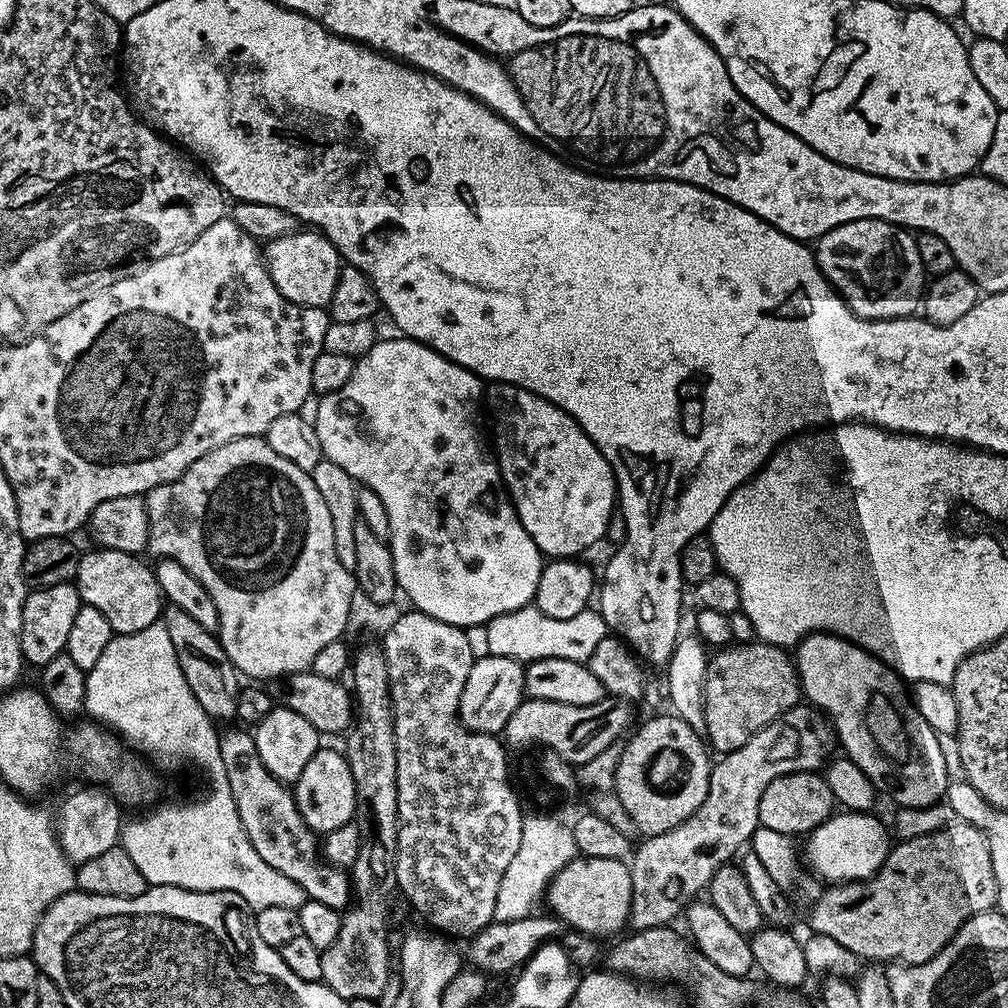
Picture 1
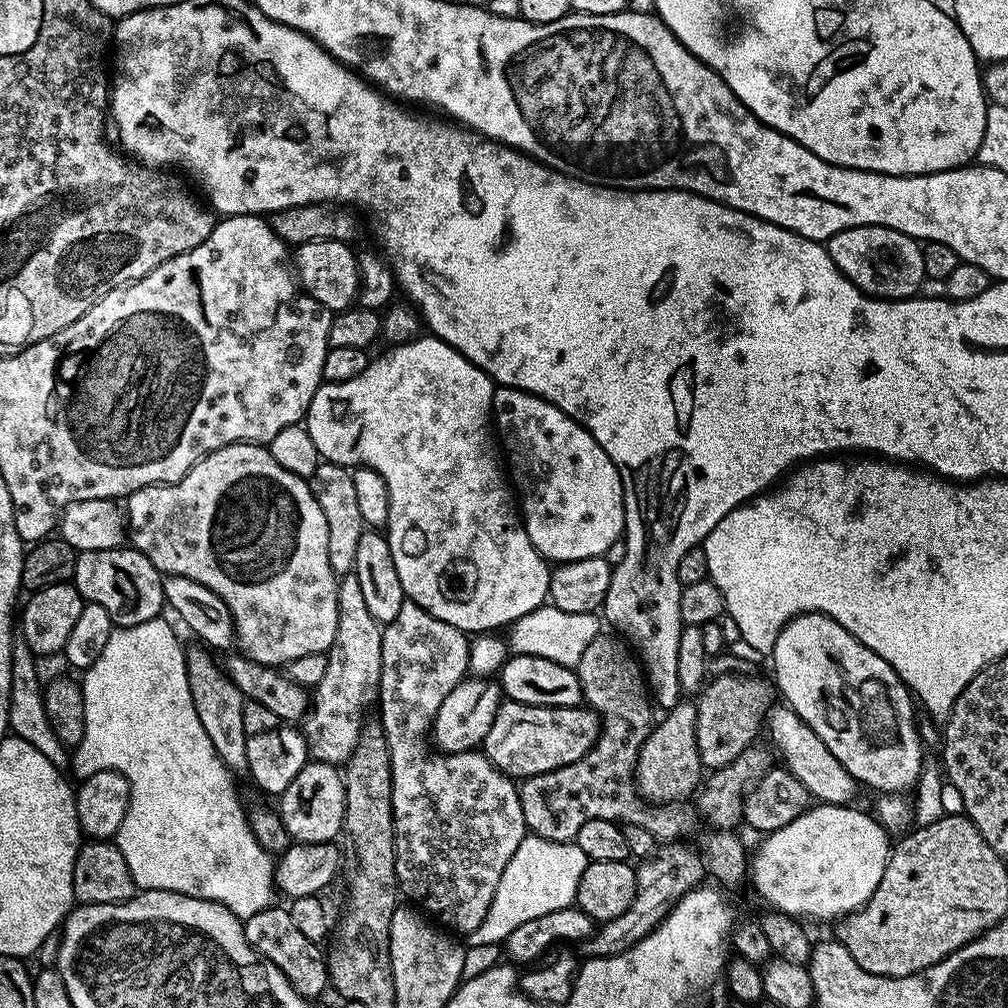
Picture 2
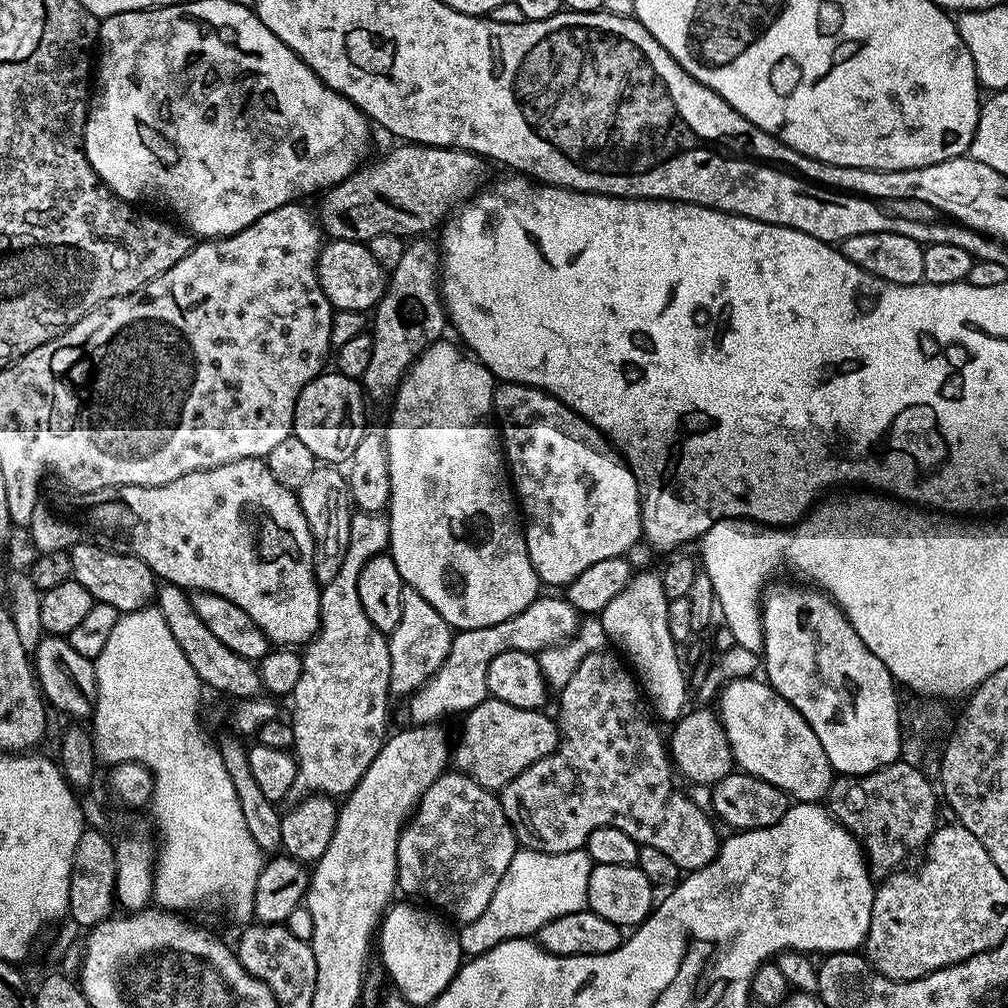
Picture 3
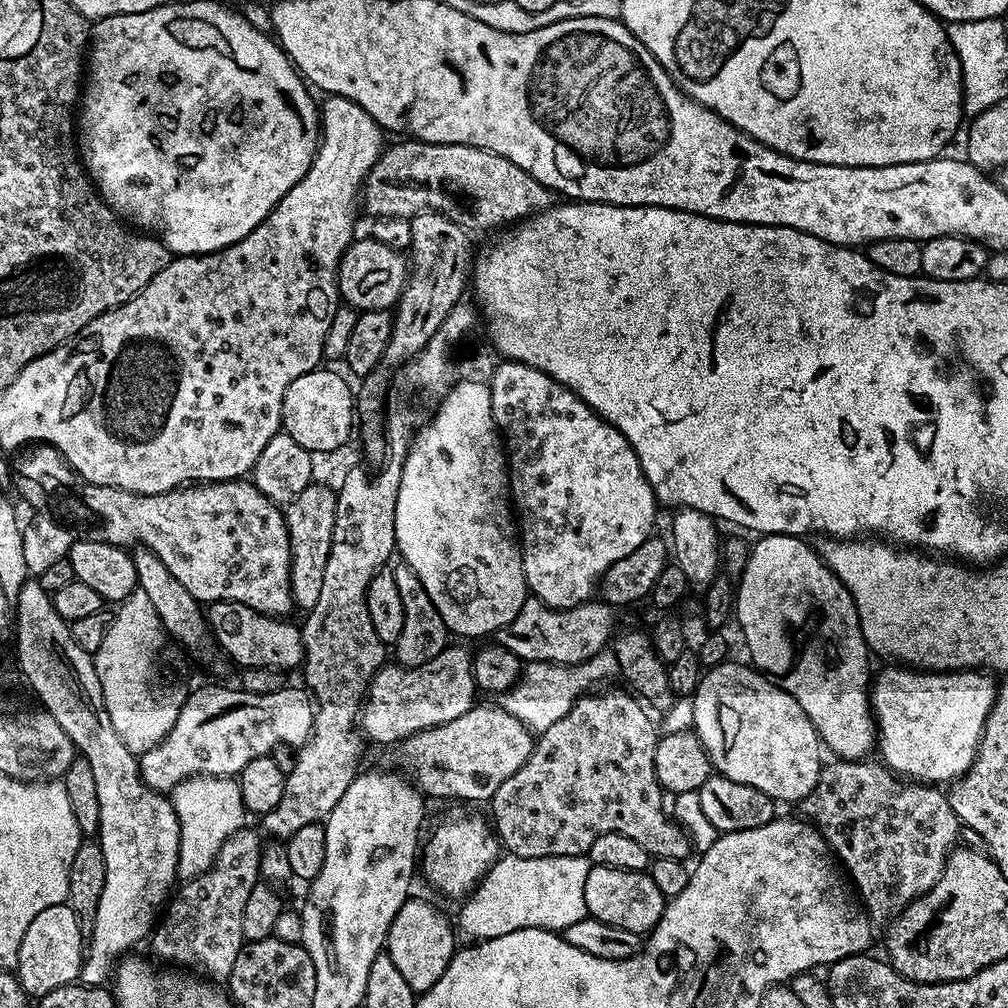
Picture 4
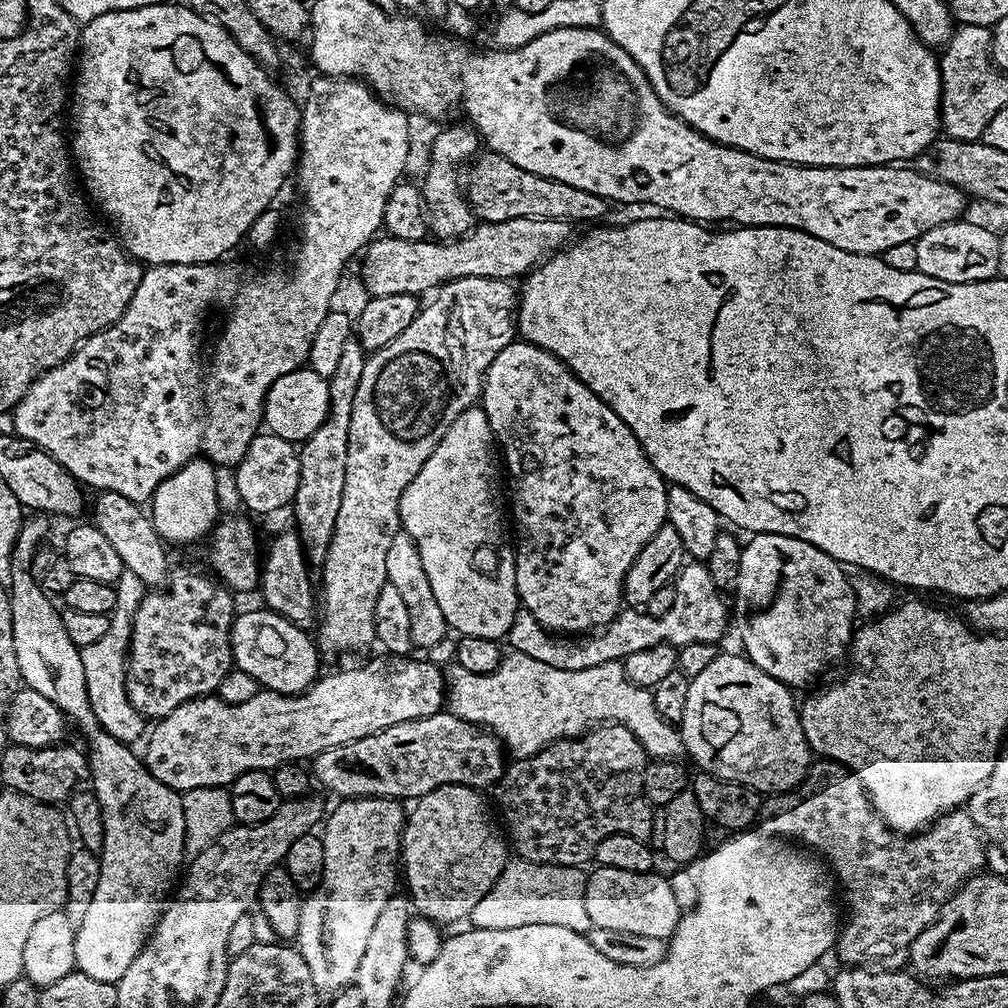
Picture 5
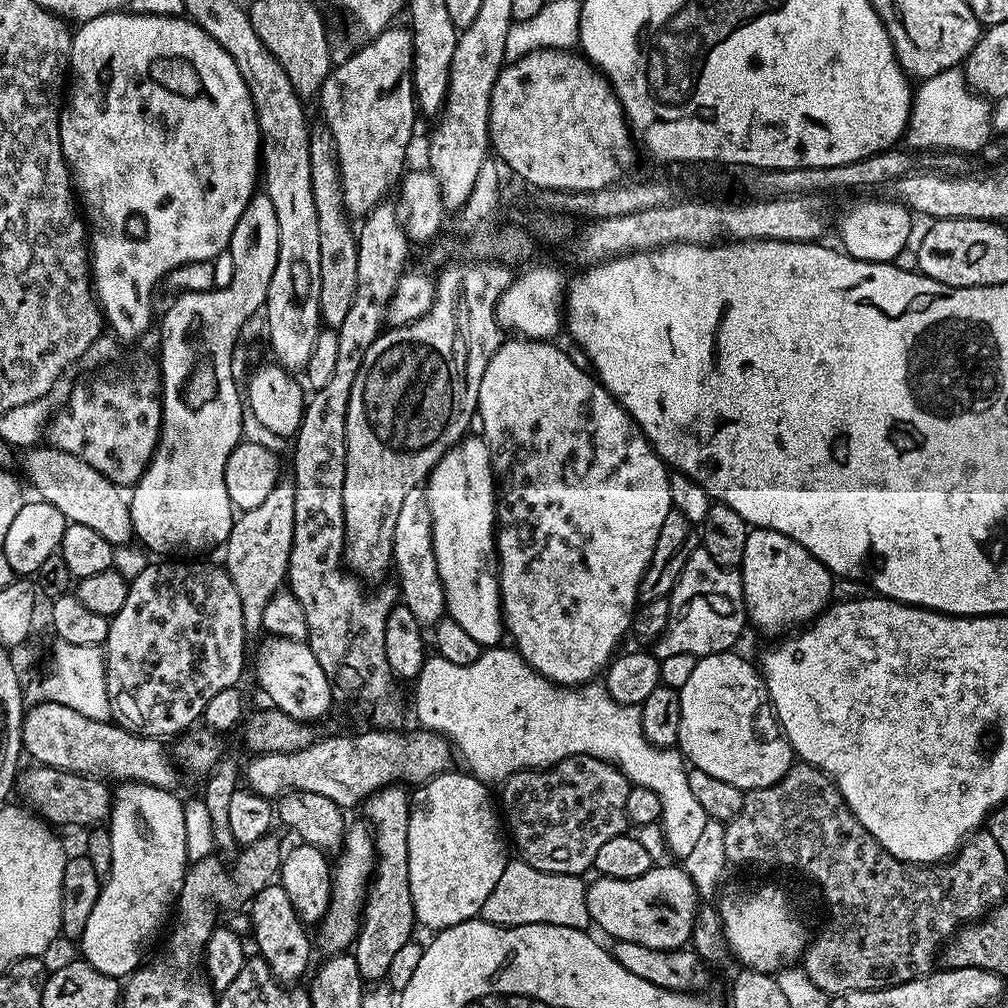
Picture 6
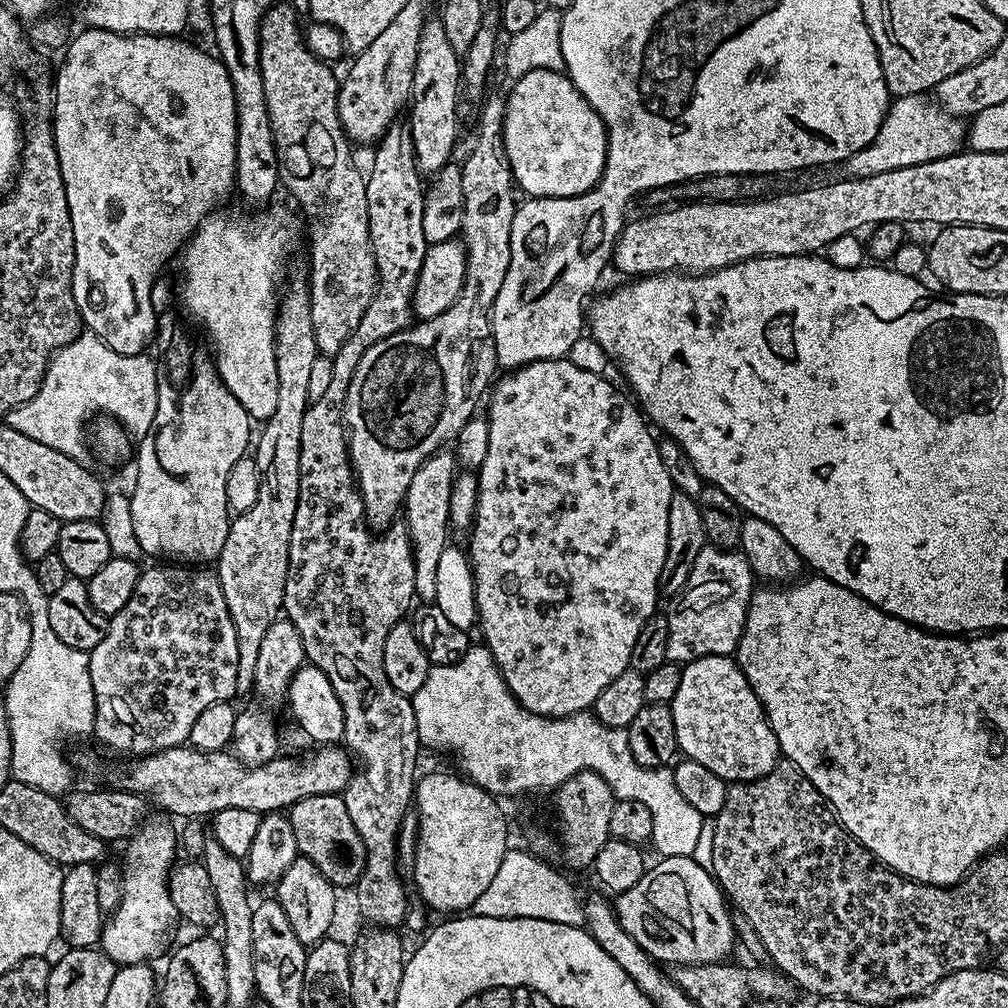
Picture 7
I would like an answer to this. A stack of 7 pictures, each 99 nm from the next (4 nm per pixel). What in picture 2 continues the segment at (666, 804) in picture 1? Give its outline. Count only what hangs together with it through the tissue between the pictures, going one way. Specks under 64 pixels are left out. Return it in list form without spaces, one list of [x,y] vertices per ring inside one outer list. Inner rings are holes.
[[[684,698],[663,715],[638,754],[636,789],[650,804],[679,804],[687,801],[688,795],[692,791],[695,793],[702,784],[702,765],[696,741],[696,705],[691,699]]]

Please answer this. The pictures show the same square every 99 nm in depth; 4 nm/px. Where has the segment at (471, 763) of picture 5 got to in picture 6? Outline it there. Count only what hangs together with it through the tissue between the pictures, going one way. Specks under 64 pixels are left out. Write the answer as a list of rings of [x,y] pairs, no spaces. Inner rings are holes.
[[[367,730],[357,736],[328,736],[325,740],[317,739],[310,746],[297,752],[266,752],[251,757],[248,768],[246,764],[247,787],[260,796],[279,798],[285,792],[309,792],[322,794],[322,798],[330,798],[341,810],[349,810],[355,806],[363,805],[368,797],[390,784],[401,786],[419,786],[427,783],[436,775],[449,771],[453,767],[454,749],[444,737],[436,732],[415,730]]]

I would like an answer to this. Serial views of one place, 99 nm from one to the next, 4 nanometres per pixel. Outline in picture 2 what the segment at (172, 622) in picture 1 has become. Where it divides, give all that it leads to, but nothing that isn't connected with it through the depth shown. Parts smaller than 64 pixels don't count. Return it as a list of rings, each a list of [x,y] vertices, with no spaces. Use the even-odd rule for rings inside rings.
[[[189,643],[184,649],[186,658],[186,674],[190,678],[190,694],[194,698],[194,710],[198,710],[198,718],[206,729],[214,750],[218,750],[218,758],[233,774],[247,773],[246,742],[249,736],[246,730],[242,730],[242,706],[245,698],[242,690],[230,682],[227,672],[212,656],[213,653],[207,647],[199,643]]]

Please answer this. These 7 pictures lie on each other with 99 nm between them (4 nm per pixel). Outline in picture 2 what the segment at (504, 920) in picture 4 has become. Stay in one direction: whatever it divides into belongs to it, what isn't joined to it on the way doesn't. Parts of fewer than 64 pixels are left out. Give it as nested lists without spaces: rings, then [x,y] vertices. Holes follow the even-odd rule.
[[[525,835],[518,850],[514,850],[514,858],[506,862],[502,878],[498,878],[498,890],[494,890],[494,902],[490,902],[486,918],[482,918],[482,926],[467,933],[467,943],[472,946],[500,944],[510,934],[514,934],[514,930],[518,930],[522,922],[542,918],[542,914],[554,914],[554,910],[573,907],[582,874],[589,863],[586,854],[582,854],[582,850],[574,842],[550,842],[546,838]]]

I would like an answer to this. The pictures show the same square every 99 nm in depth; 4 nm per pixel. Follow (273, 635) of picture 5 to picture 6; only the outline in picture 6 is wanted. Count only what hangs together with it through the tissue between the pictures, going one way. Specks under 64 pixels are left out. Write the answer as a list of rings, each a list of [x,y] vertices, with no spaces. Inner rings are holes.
[[[269,635],[268,640],[260,644],[256,652],[256,680],[260,688],[272,699],[271,707],[278,712],[284,712],[290,718],[301,722],[317,722],[332,708],[332,696],[334,689],[326,678],[322,666],[318,666],[318,658],[308,649],[307,643],[299,640],[288,640],[285,636]]]

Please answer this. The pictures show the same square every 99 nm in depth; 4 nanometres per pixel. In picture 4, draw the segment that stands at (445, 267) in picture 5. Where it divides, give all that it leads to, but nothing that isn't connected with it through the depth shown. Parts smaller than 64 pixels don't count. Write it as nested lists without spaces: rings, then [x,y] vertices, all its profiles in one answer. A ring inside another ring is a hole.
[[[371,238],[363,239],[353,239],[351,246],[342,254],[336,271],[339,299],[347,307],[355,308],[360,312],[391,309],[399,300],[408,282],[409,261],[403,252],[390,250],[390,246],[382,246],[382,242]]]

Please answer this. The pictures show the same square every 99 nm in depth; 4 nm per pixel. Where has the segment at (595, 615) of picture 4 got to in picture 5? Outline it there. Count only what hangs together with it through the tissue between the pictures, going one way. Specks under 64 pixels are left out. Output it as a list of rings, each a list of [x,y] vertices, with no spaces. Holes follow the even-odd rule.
[[[700,562],[691,566],[692,576],[684,570],[675,577],[674,602],[666,614],[649,616],[647,611],[624,606],[610,623],[599,629],[598,634],[580,634],[568,639],[549,632],[534,618],[534,614],[520,610],[508,631],[507,643],[512,643],[510,648],[513,652],[530,654],[530,658],[538,658],[538,662],[546,662],[546,666],[558,666],[562,670],[586,670],[590,666],[602,666],[602,662],[623,662],[630,654],[638,654],[638,650],[650,650],[650,646],[659,644],[716,644],[723,638],[728,624],[730,628],[730,608],[724,605],[725,597],[718,586],[714,586],[707,567]]]

